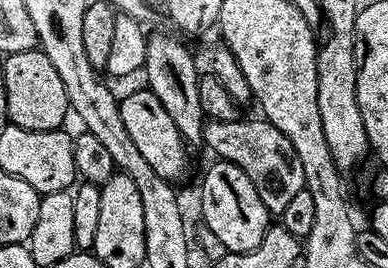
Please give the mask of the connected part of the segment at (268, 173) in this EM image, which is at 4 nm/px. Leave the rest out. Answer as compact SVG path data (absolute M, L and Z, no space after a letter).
M239 117L235 120L208 120L202 142L217 153L215 155L220 160L235 162L246 171L270 214L280 215L293 196L305 188L303 167L291 141L269 121L259 117L251 121Z

